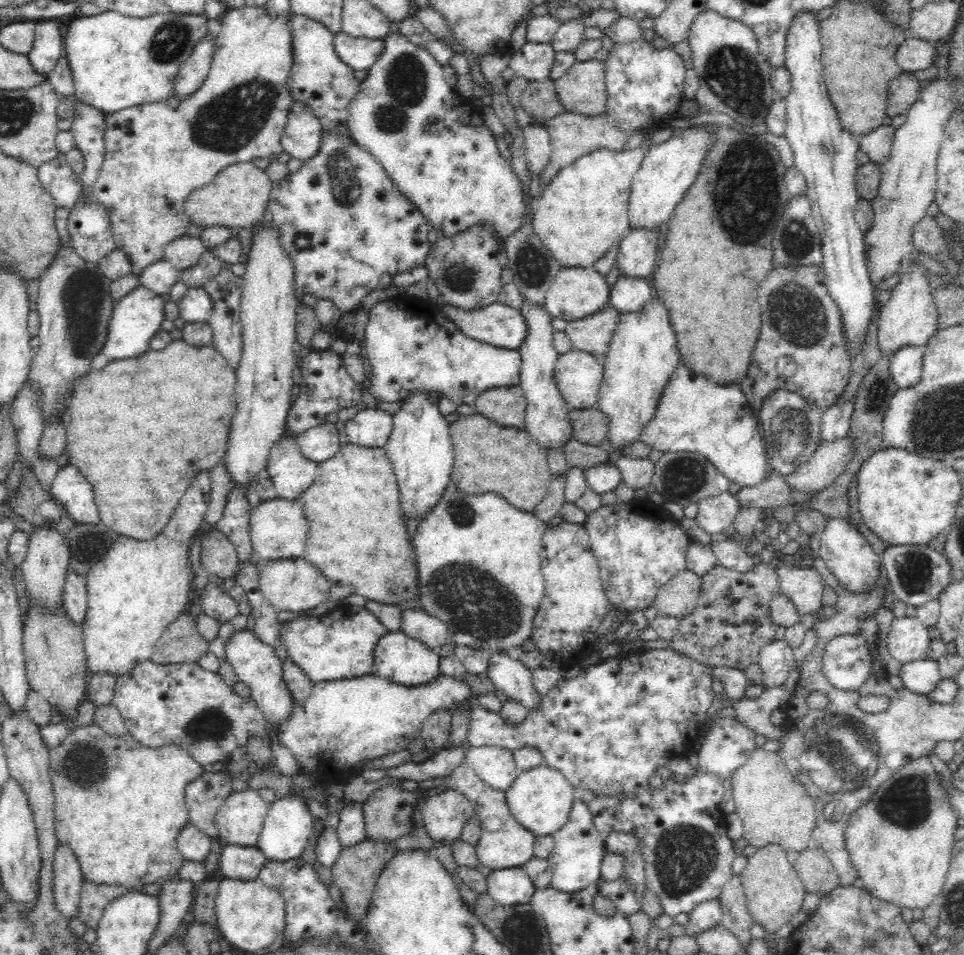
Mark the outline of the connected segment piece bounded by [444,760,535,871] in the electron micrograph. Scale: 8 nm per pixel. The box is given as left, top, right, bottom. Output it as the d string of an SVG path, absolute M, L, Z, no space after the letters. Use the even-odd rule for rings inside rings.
M465 760L454 767L454 770L451 770L444 785L468 799L472 804L475 815L481 822L482 832L478 842L475 844L478 864L480 863L493 871L496 869L521 867L530 858L534 858L534 833L524 829L512 817L512 813L510 813L506 803L505 792L493 790L492 787L484 784Z

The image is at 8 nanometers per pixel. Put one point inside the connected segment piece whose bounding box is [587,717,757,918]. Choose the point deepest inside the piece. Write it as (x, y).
(688, 855)

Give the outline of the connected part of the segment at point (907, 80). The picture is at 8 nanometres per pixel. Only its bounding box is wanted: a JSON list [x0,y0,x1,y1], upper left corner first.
[887,70,923,116]

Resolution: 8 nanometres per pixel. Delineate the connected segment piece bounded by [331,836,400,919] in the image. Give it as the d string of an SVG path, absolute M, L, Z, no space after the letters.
M367 836L362 842L358 842L354 846L341 848L336 862L331 866L331 882L340 889L347 910L353 918L360 919L366 914L378 876L380 876L386 863L398 851L400 850L394 846L393 841L376 841Z

